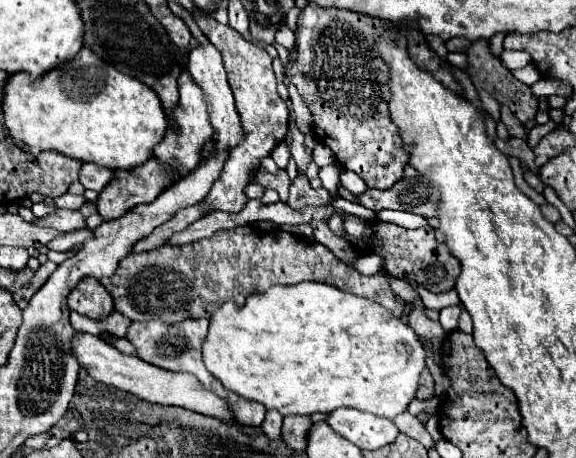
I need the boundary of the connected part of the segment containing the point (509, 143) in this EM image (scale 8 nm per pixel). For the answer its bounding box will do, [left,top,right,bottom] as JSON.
[495,137,539,175]

